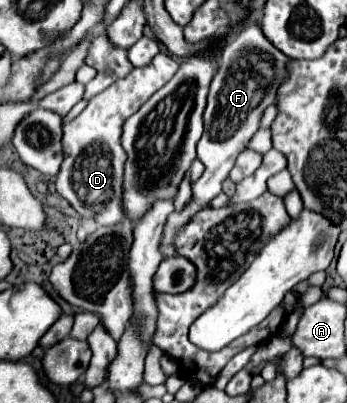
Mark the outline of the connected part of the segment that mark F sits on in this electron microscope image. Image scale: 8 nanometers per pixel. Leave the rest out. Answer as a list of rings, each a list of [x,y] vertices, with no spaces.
[[[252,23],[250,27],[244,27],[222,51],[220,69],[216,77],[212,79],[210,93],[208,93],[208,105],[204,111],[204,133],[198,141],[198,159],[204,163],[202,177],[192,185],[192,201],[186,205],[184,211],[172,213],[164,227],[164,243],[172,243],[174,235],[182,225],[186,225],[194,213],[204,209],[208,201],[212,201],[222,191],[222,181],[228,177],[236,157],[240,151],[248,147],[248,141],[252,135],[260,129],[260,119],[264,109],[274,103],[276,91],[282,85],[282,79],[286,79],[286,67],[292,59],[286,59],[282,51],[278,51],[266,35],[262,35],[262,29],[258,23]]]

